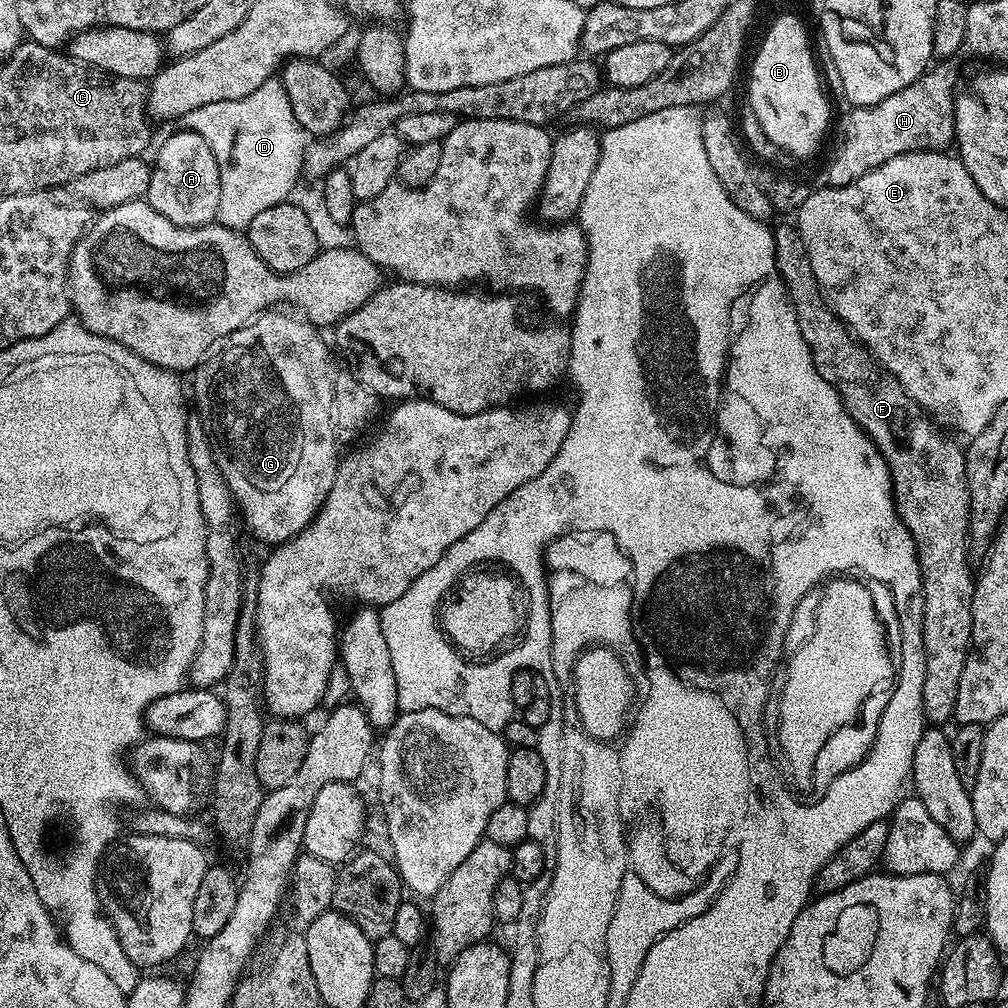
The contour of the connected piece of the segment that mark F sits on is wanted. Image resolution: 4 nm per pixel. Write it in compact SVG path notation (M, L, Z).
M795 223L775 225L772 228L774 238L774 254L776 269L784 290L788 293L788 304L792 307L794 318L798 322L798 330L802 330L802 338L806 338L806 346L810 346L810 354L818 374L836 388L842 398L850 418L874 443L888 467L888 477L892 480L892 499L896 502L896 513L910 530L916 547L916 557L920 567L922 582L922 642L926 654L926 680L922 682L923 717L929 725L944 726L952 720L954 702L958 698L958 682L962 678L964 663L972 643L972 589L974 572L968 569L968 548L970 537L970 490L966 482L965 449L960 448L948 436L942 436L931 424L929 417L912 399L906 395L902 385L889 376L868 353L868 349L848 331L828 306L820 288L816 285L814 270L810 266L810 258L806 254L806 246L800 237L800 229Z

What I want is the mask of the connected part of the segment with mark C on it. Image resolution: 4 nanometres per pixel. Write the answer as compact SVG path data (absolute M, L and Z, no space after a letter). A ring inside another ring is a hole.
M25 42L6 61L11 65L11 75L16 76L16 88L20 88L24 104L28 104L28 108L24 108L24 112L28 112L28 124L32 124L36 132L44 132L44 136L36 136L36 140L40 140L40 144L48 140L48 148L52 148L52 152L60 152L60 160L56 160L56 164L68 164L68 172L64 172L64 168L56 172L60 181L67 185L76 176L114 166L123 159L139 157L152 140L153 125L148 115L145 81L112 76L93 64L83 64L80 60L72 59L71 55L64 53L63 56L62 53L41 44Z

